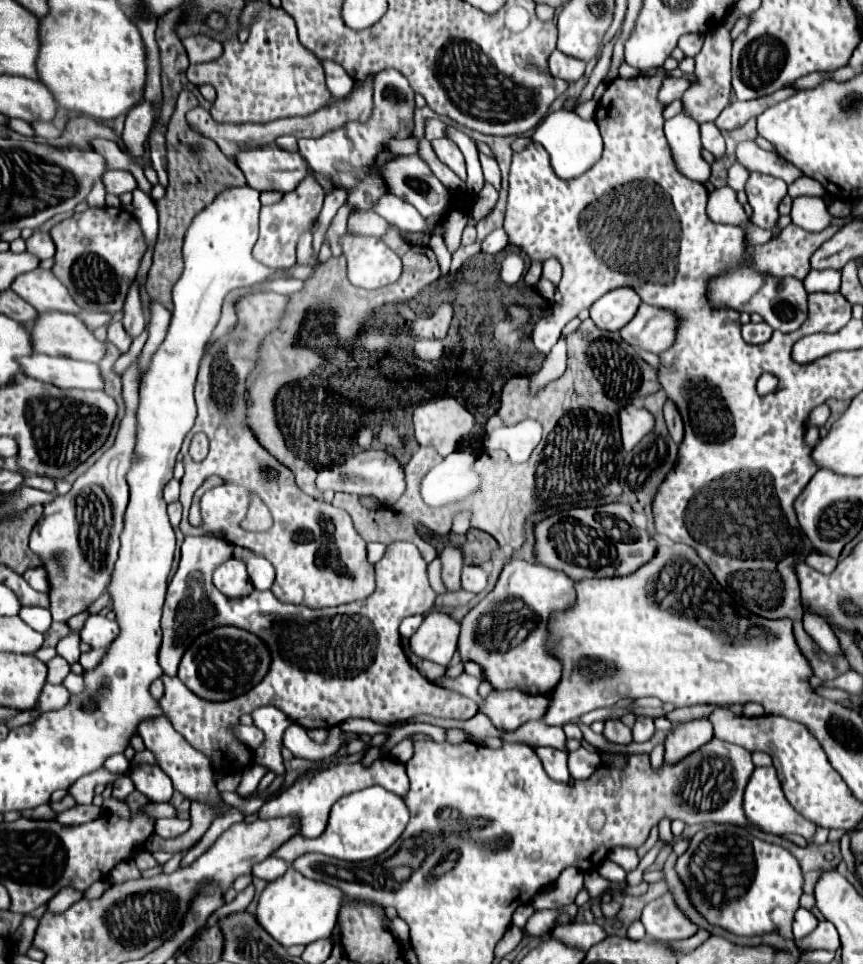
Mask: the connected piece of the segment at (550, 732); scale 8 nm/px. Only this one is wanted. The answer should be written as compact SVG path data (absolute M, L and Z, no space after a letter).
M541 720L535 722L527 722L521 728L513 730L513 732L503 732L501 740L505 742L525 742L525 744L533 744L533 746L553 746L559 750L565 750L565 734L563 728L559 726L549 726Z

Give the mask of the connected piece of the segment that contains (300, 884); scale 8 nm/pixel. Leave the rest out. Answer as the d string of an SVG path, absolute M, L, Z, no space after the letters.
M289 868L281 878L267 884L261 892L259 906L257 906L257 920L259 924L279 942L285 946L293 944L311 944L321 938L329 938L331 930L337 922L339 910L343 906L345 894L339 888L333 888L325 882L315 882L305 878L303 874Z

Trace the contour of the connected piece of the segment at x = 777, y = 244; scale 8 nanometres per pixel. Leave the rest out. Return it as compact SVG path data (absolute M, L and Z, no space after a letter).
M789 224L787 228L781 230L781 234L779 234L777 238L769 240L769 242L763 244L763 246L757 246L757 248L753 250L751 262L753 262L753 266L755 266L759 272L773 274L773 276L793 276L793 278L803 280L803 278L809 274L809 270L811 270L809 260L811 260L813 252L815 252L825 240L829 240L837 230L839 230L837 226L829 226L829 228L821 230L821 232L807 232L807 230L803 230L803 228L795 226L795 224Z

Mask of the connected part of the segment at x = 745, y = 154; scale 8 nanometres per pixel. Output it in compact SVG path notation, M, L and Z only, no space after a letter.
M753 140L739 142L739 146L737 146L737 160L741 164L745 164L751 172L777 176L777 178L785 180L787 184L793 184L799 176L803 176L803 172L797 166L793 166L787 160L783 160L783 156L779 156L777 152L761 150Z

